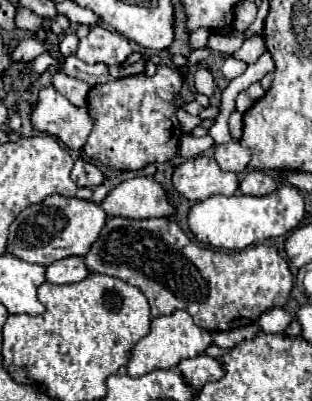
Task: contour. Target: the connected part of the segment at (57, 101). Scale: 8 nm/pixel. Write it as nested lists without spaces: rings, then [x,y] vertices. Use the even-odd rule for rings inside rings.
[[[44,87],[32,111],[32,127],[56,137],[68,149],[82,149],[92,131],[92,119],[86,107],[76,107],[54,87]]]

